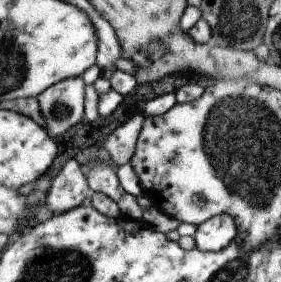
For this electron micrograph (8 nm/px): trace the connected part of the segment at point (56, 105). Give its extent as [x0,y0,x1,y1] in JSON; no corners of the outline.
[35,76,84,137]

